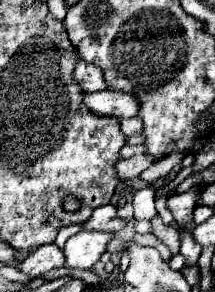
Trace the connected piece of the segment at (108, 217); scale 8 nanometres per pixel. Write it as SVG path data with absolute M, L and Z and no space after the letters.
M106 204L106 206L98 206L94 208L92 216L82 224L84 230L104 230L104 232L116 232L120 228L124 228L126 222L118 220L116 216L116 206Z

